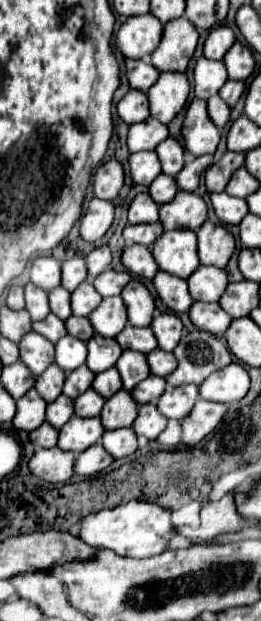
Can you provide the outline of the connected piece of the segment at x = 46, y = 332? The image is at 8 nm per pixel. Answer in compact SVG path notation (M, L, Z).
M49 313L41 323L33 321L31 329L39 335L43 335L45 339L49 339L51 343L57 343L61 337L67 335L67 329L65 329L65 323L61 319L57 319L53 313Z

